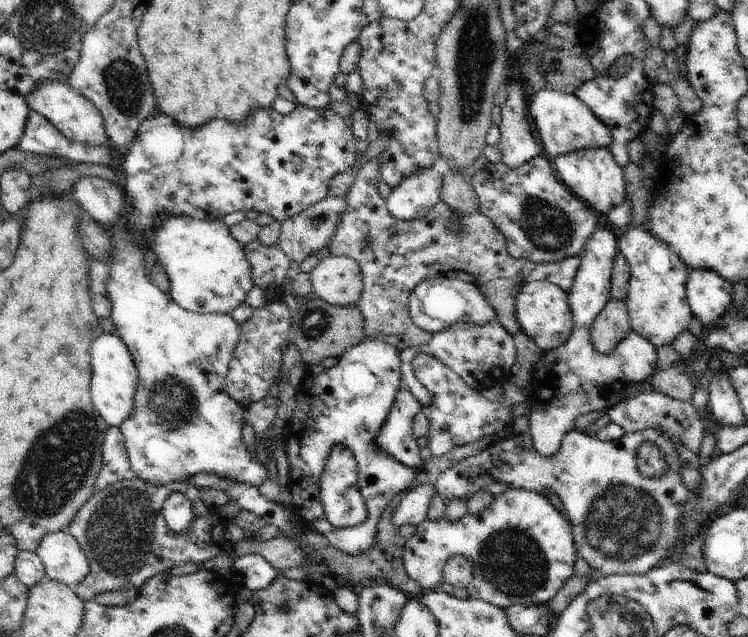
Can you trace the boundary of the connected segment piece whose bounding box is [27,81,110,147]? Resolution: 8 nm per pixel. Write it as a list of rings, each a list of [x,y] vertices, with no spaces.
[[[58,81],[41,83],[27,96],[27,101],[32,111],[43,114],[70,142],[87,144],[91,147],[101,147],[110,143],[102,113],[68,83]]]

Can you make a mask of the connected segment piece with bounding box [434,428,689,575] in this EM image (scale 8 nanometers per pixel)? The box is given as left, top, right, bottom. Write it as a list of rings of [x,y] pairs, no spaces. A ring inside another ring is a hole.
[[[659,429],[624,433],[615,441],[602,441],[590,432],[570,430],[562,437],[560,450],[553,457],[543,457],[536,452],[532,437],[515,434],[496,441],[482,452],[457,462],[445,470],[435,482],[440,498],[447,505],[454,499],[467,501],[476,491],[492,493],[493,498],[505,490],[526,489],[545,495],[552,488],[564,505],[567,518],[574,532],[574,546],[578,557],[584,559],[596,573],[646,574],[652,567],[673,561],[674,552],[681,548],[679,530],[682,528],[682,509],[687,503],[688,490],[681,475],[680,455],[677,453],[676,440]],[[643,442],[653,442],[666,455],[669,470],[664,477],[647,479],[637,467],[637,448]]]

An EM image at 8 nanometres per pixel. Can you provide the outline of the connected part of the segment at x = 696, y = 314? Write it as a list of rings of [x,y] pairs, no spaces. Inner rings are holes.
[[[692,270],[686,281],[686,296],[693,317],[710,329],[732,304],[732,283],[714,270]]]

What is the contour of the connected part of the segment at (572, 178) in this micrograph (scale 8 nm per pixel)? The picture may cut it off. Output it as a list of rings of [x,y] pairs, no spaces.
[[[582,148],[551,158],[561,181],[582,199],[602,219],[612,208],[620,206],[626,197],[626,182],[622,167],[616,164],[610,148]]]

